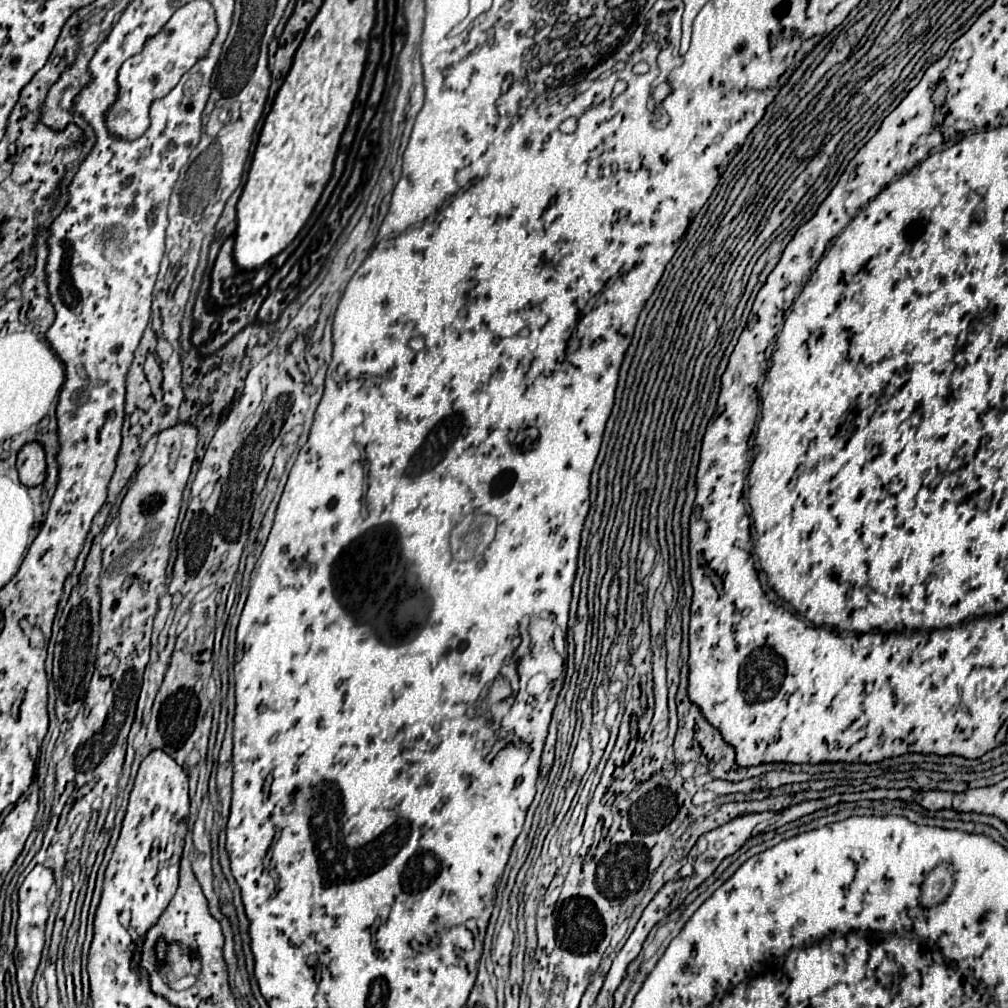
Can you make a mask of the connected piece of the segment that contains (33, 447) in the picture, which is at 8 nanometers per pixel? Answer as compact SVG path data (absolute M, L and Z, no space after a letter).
M27 442L21 446L17 454L17 472L21 484L27 488L35 488L45 482L47 474L47 462L45 462L45 450L39 442Z

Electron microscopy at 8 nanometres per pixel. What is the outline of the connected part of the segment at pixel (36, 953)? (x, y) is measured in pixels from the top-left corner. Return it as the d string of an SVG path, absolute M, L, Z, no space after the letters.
M37 864L27 878L23 880L21 888L18 890L18 911L19 918L16 927L16 947L13 953L14 963L16 967L17 982L25 982L25 996L29 996L31 990L31 982L35 976L35 970L39 966L39 958L41 958L41 950L43 950L43 942L45 942L45 922L49 916L49 890L53 888L53 872L41 864Z

